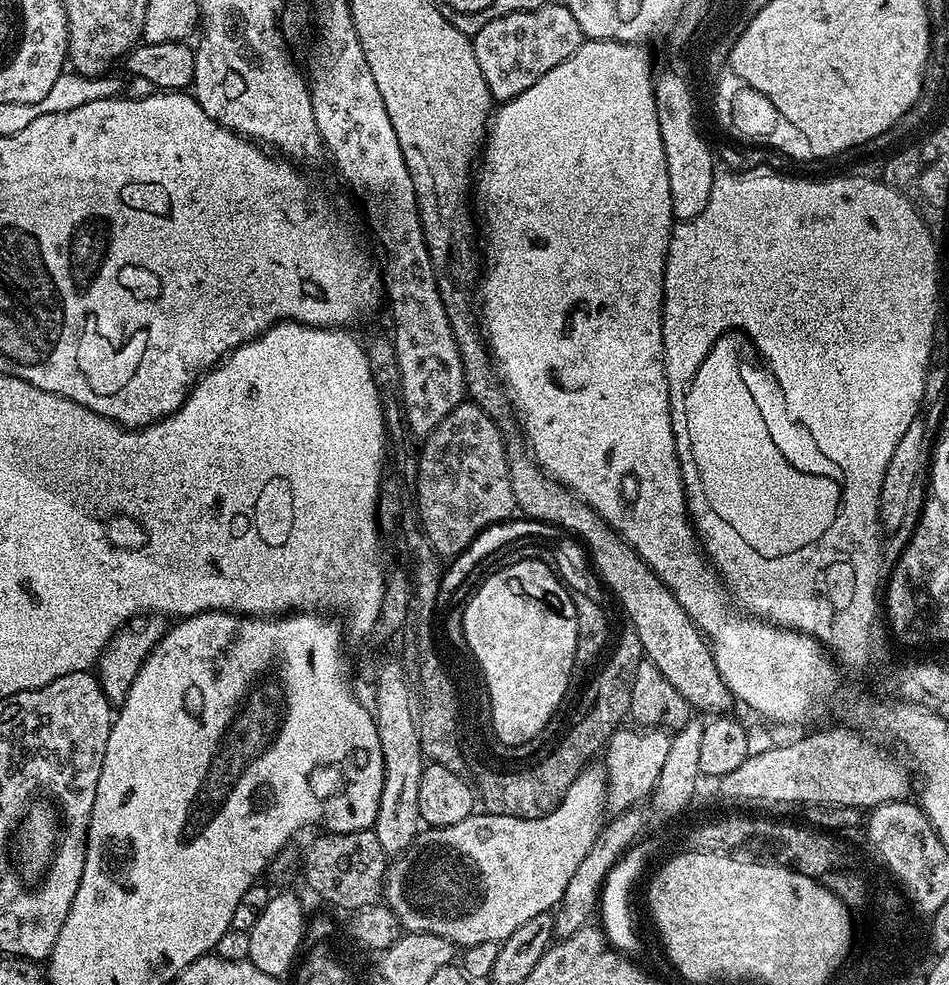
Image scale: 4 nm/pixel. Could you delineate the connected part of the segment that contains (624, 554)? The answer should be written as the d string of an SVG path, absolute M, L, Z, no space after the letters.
M524 456L517 460L515 457L511 461L517 509L536 520L573 528L577 532L575 535L586 545L587 555L598 580L600 578L624 607L628 615L627 623L640 637L640 646L648 661L658 666L662 674L666 674L666 682L670 682L670 686L674 686L674 690L686 698L692 709L705 708L708 714L727 713L731 709L728 707L734 704L734 697L726 682L722 682L718 666L714 666L712 649L686 610L678 606L678 600L662 582L662 578L654 574L652 567L587 502L580 500L571 490L543 472L535 460Z

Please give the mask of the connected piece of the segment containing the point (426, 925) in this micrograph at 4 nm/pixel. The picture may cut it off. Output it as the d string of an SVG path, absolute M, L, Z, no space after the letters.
M592 767L581 770L559 806L545 816L518 818L473 814L450 826L425 827L416 841L389 863L388 873L384 875L383 899L396 915L401 929L438 934L466 949L478 946L478 942L503 942L522 926L522 922L530 922L534 914L552 912L602 827L600 815L606 812L608 781L603 767Z

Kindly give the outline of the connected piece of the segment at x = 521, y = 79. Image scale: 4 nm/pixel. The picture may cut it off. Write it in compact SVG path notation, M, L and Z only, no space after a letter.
M546 2L541 8L494 18L471 37L474 58L478 58L482 78L486 78L486 86L490 86L490 94L496 102L513 100L530 90L542 74L550 74L554 66L566 62L585 40L574 14L570 14L562 2Z

